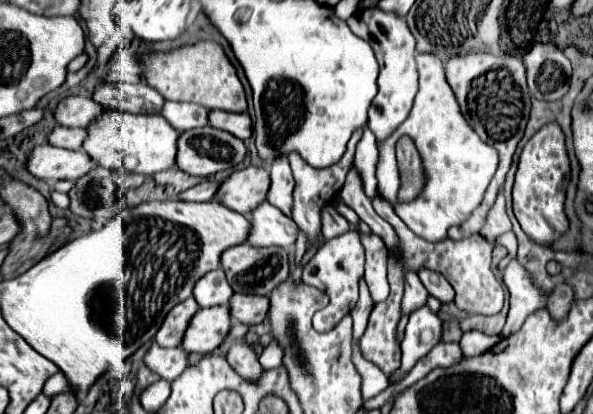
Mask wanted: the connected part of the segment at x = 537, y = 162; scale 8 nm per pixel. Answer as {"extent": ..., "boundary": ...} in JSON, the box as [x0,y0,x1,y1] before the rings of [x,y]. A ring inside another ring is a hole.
{"extent":[513,122,571,246],"boundary":[[[557,122],[541,126],[541,130],[525,144],[513,184],[513,212],[523,232],[541,246],[551,246],[565,232],[569,220],[565,214],[565,194],[571,182],[571,160],[567,156],[565,134]]]}

